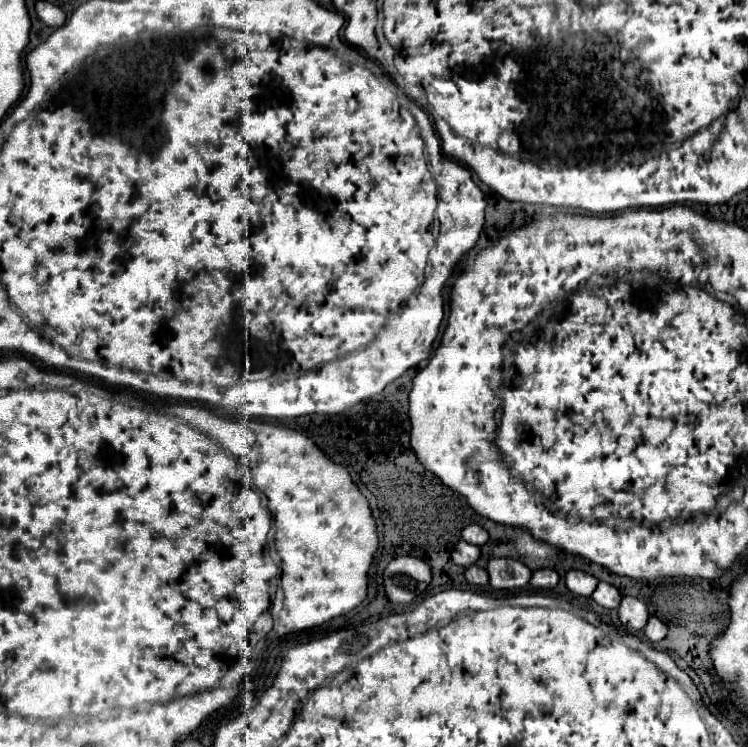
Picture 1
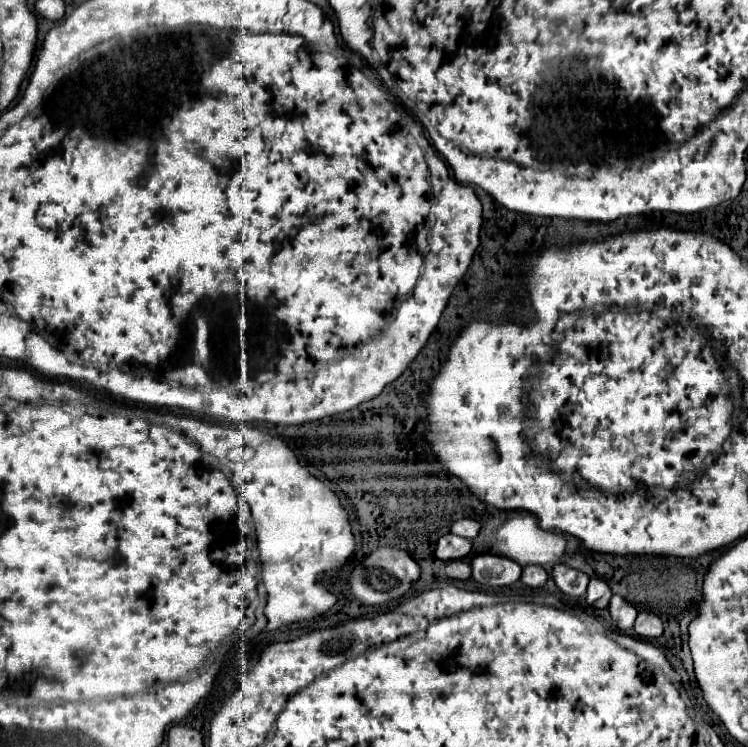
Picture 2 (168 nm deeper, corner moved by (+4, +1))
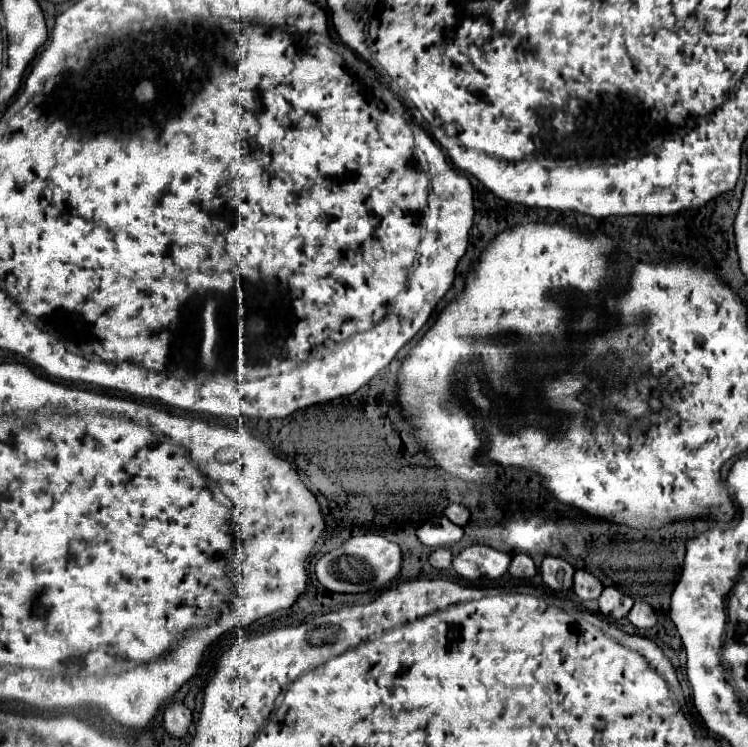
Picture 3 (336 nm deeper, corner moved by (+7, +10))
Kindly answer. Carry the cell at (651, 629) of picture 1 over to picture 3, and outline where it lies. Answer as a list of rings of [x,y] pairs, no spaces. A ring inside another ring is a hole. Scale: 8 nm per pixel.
[[[635,602],[631,612],[629,612],[629,622],[635,626],[635,628],[653,628],[657,624],[657,616],[655,616],[655,610],[647,604],[647,602]]]

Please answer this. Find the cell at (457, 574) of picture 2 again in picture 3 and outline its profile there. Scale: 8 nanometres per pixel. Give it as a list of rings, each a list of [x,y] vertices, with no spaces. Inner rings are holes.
[[[437,548],[431,556],[429,556],[429,562],[433,568],[439,568],[439,570],[449,570],[451,568],[451,562],[453,562],[453,554],[445,548]]]

